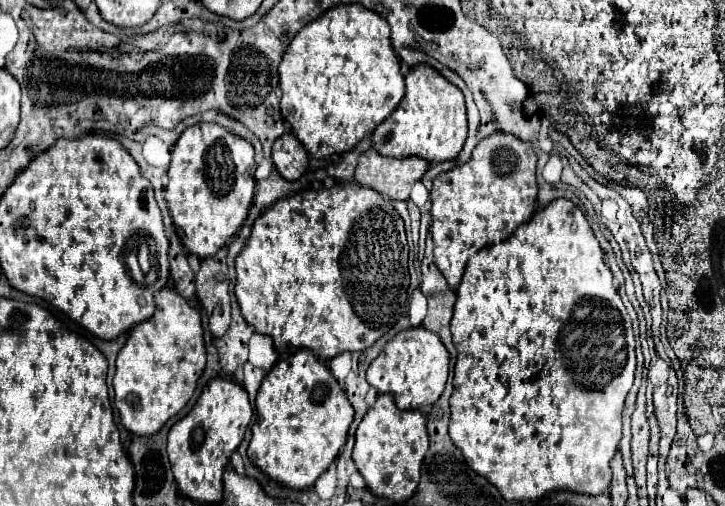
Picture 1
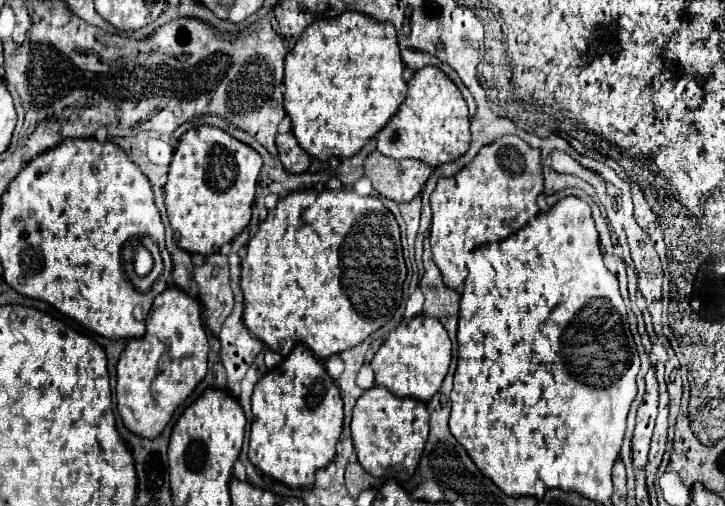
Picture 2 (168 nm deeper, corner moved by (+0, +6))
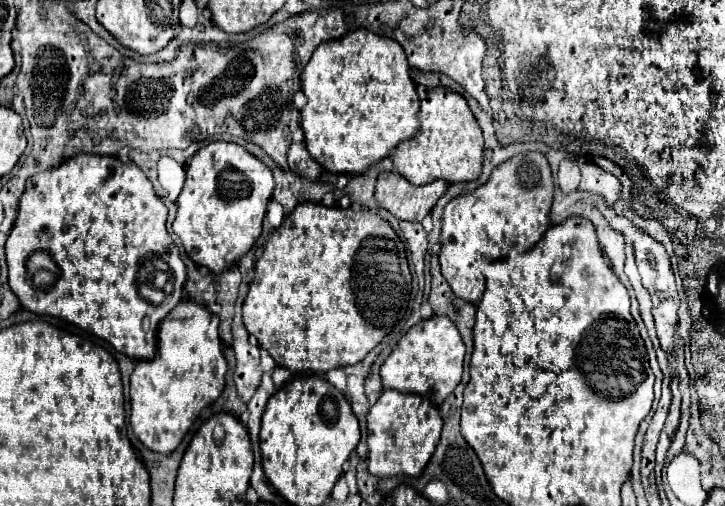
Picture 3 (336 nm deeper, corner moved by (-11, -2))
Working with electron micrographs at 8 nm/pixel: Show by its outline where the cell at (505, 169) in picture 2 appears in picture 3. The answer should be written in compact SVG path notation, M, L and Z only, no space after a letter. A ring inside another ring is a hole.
M528 152L500 164L490 180L470 194L446 204L442 216L440 268L452 292L472 304L484 294L484 266L506 258L512 248L530 250L548 230L548 212L554 198L550 166L544 154Z

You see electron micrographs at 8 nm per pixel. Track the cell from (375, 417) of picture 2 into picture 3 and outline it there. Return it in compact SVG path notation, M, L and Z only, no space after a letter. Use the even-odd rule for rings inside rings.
M382 390L376 404L370 406L368 420L368 470L374 476L420 476L428 464L442 430L442 418L434 404L420 394L402 394Z

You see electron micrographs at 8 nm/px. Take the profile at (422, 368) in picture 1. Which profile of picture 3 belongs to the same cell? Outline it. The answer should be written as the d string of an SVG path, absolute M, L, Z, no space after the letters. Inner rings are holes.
M432 316L412 326L400 338L398 346L382 364L380 376L384 388L420 394L438 406L444 402L446 396L452 394L452 390L460 382L462 364L464 364L464 342L456 324L452 324L452 320L444 316Z

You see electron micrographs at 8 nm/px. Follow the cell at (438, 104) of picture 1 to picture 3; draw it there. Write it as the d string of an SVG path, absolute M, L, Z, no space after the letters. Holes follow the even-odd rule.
M432 88L420 104L420 134L402 142L392 152L394 170L414 186L434 180L448 184L472 182L482 172L482 130L468 108L468 102L448 88ZM426 142L426 144L424 144Z

